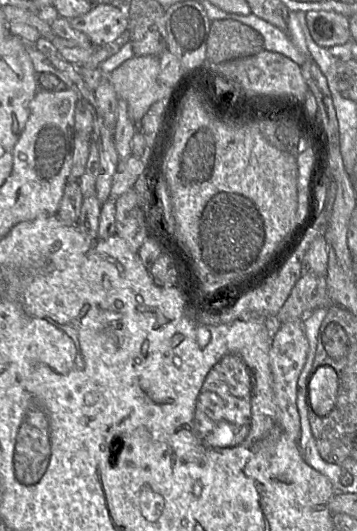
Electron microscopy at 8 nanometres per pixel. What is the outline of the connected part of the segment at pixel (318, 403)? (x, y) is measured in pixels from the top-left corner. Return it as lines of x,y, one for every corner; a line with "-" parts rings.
329,365
320,366
309,382
309,406
320,417
334,408
338,391
338,375

